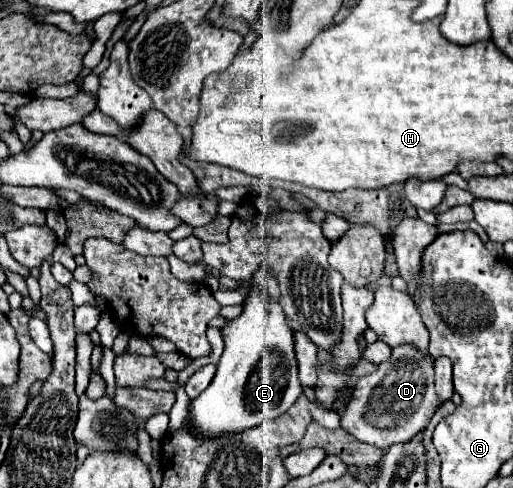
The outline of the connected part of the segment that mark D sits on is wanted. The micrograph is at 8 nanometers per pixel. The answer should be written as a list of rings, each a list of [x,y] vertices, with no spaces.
[[[411,345],[395,347],[393,355],[385,363],[381,363],[375,373],[371,373],[369,377],[357,379],[353,395],[349,399],[349,405],[341,413],[341,427],[359,441],[365,441],[373,447],[389,449],[393,443],[405,443],[413,435],[423,431],[427,427],[429,419],[433,417],[435,407],[437,407],[437,393],[435,393],[435,385],[433,385],[433,361],[431,361],[431,357],[417,353],[417,349],[413,349]]]

